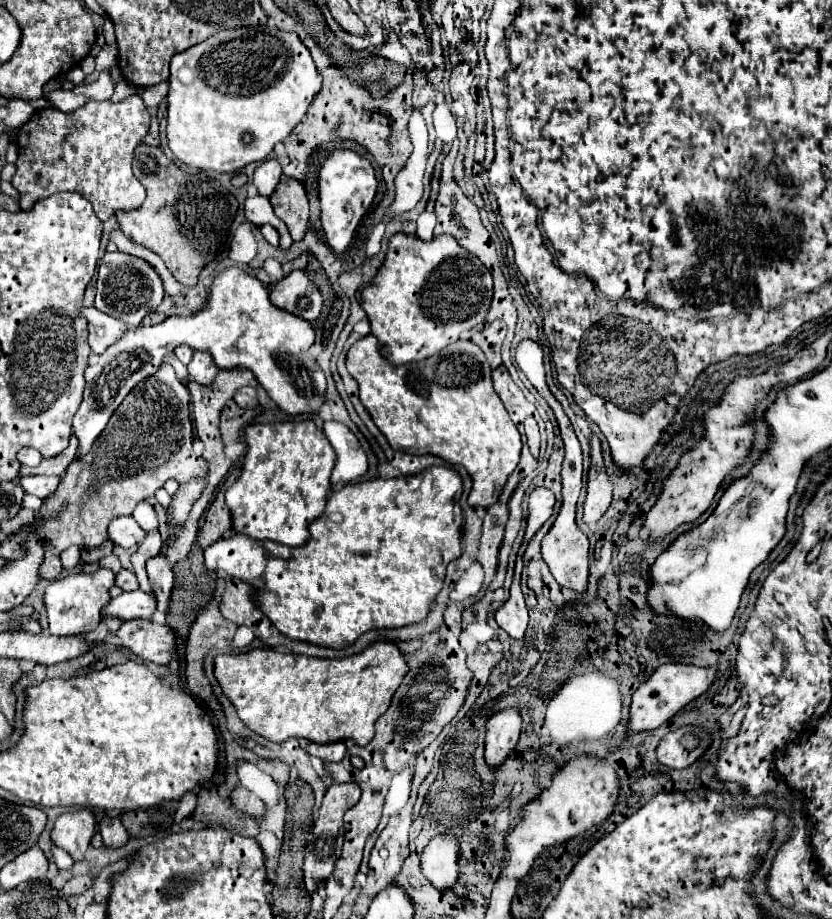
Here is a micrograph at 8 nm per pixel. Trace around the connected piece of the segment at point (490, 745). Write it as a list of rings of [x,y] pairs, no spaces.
[[[505,707],[485,723],[485,759],[491,769],[497,769],[513,751],[521,731],[521,715],[515,707]]]

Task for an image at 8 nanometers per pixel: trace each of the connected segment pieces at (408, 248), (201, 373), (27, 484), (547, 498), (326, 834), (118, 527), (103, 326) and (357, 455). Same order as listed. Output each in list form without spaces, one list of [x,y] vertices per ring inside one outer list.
[[[403,233],[393,235],[387,247],[385,261],[379,267],[377,275],[359,289],[361,307],[365,309],[367,319],[371,323],[371,335],[379,339],[381,355],[393,365],[423,361],[445,349],[449,343],[457,341],[463,331],[473,329],[485,319],[491,297],[493,297],[491,273],[483,267],[483,263],[475,255],[465,251],[451,235],[439,235],[433,237],[431,241],[421,241],[413,235]]]
[[[195,351],[191,363],[187,365],[187,371],[189,371],[189,379],[193,379],[197,383],[203,383],[203,385],[211,383],[215,379],[215,375],[219,373],[211,355],[205,353],[205,351]]]
[[[39,475],[39,477],[25,477],[19,483],[25,489],[25,493],[37,495],[39,499],[47,499],[49,495],[55,493],[59,481],[61,481],[61,477],[43,477],[43,475]]]
[[[535,487],[531,493],[529,493],[529,515],[527,515],[527,529],[525,529],[525,541],[529,541],[535,531],[551,517],[551,511],[553,511],[553,505],[555,505],[555,495],[545,489],[545,487]]]
[[[333,783],[327,787],[327,793],[323,797],[323,805],[319,809],[319,817],[313,823],[313,841],[311,849],[305,851],[305,863],[303,863],[303,873],[305,873],[305,889],[315,891],[319,887],[319,881],[327,879],[331,875],[331,869],[335,861],[341,855],[343,847],[343,815],[347,809],[351,809],[359,801],[359,785],[357,783]]]
[[[131,515],[117,517],[109,523],[109,539],[123,549],[133,549],[145,539],[145,531],[135,523]]]
[[[83,307],[83,317],[89,321],[89,347],[101,355],[111,343],[119,341],[127,333],[127,325],[115,317],[109,317],[93,307]]]
[[[325,421],[323,423],[323,433],[333,445],[337,453],[337,463],[331,475],[333,483],[351,483],[359,479],[367,471],[367,457],[357,441],[357,437],[349,431],[347,425],[339,421]]]

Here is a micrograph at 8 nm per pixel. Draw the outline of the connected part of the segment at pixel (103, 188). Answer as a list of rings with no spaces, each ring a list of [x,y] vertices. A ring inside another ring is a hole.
[[[129,95],[119,103],[89,99],[83,107],[71,113],[63,113],[55,107],[45,107],[35,111],[35,115],[19,129],[17,135],[19,159],[15,163],[17,173],[11,179],[11,185],[19,191],[19,205],[23,207],[23,211],[31,209],[35,201],[59,191],[81,193],[85,199],[91,201],[93,211],[101,221],[107,221],[119,209],[129,211],[139,207],[145,199],[145,189],[131,171],[131,159],[133,159],[133,149],[141,143],[141,139],[149,129],[149,121],[151,117],[139,95]]]

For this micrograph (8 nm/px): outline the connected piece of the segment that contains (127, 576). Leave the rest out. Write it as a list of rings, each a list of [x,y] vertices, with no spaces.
[[[121,569],[117,575],[115,575],[115,585],[121,587],[123,591],[137,591],[139,589],[139,583],[137,583],[137,577],[133,571],[127,571],[127,569]]]

